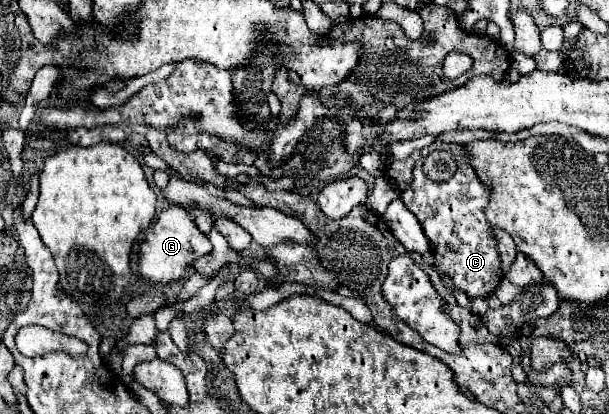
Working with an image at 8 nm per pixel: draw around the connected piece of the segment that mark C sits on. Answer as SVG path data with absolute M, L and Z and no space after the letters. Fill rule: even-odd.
M435 142L427 151L425 147L421 156L414 167L414 181L410 189L400 195L400 199L418 217L426 237L434 245L440 273L448 273L454 279L454 285L466 295L488 297L504 277L504 273L500 273L502 263L498 257L498 241L492 235L490 221L484 217L484 209L490 201L490 187L484 185L478 175L474 175L474 167L470 165L470 155L466 153L464 145ZM434 150L452 151L452 155L456 155L458 171L452 175L452 179L438 183L426 179L422 173L422 160Z

